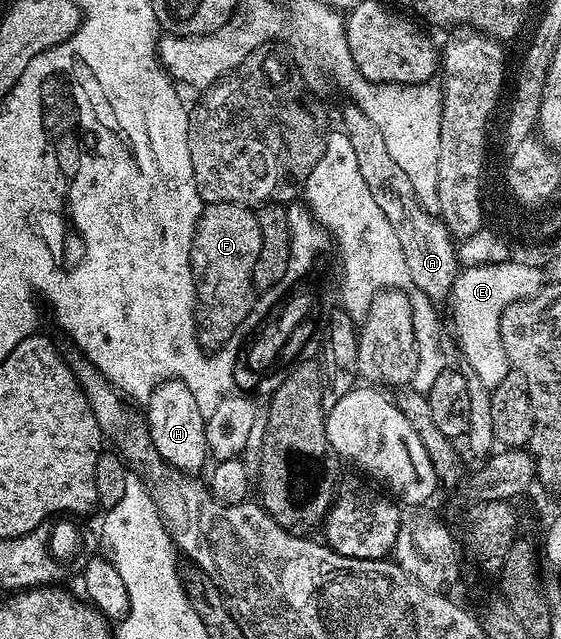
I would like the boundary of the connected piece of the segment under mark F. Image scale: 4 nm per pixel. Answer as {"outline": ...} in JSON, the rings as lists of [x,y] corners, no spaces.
{"outline":[[[235,202],[205,204],[193,235],[191,270],[195,290],[201,288],[201,296],[209,300],[209,316],[201,316],[197,324],[205,324],[209,332],[217,332],[221,324],[240,320],[244,325],[253,309],[255,289],[253,271],[255,258],[259,258],[261,245],[261,221],[252,207]]]}

